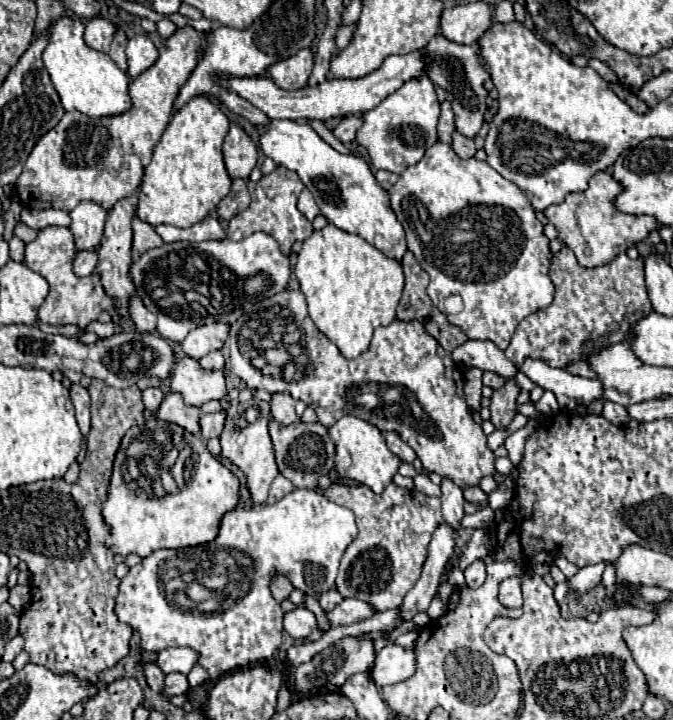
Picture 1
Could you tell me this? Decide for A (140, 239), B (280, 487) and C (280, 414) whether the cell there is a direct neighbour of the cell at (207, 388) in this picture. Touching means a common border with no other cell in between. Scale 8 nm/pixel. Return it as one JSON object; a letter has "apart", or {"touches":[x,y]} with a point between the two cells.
{"A":"apart","B":"apart","C":"apart"}

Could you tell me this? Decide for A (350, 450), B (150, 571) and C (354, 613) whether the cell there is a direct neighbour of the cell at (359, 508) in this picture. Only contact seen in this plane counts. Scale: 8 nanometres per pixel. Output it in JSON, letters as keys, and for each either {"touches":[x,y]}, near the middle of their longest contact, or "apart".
{"A":{"touches":[374,491]},"B":{"touches":[355,523]},"C":{"touches":[362,599]}}

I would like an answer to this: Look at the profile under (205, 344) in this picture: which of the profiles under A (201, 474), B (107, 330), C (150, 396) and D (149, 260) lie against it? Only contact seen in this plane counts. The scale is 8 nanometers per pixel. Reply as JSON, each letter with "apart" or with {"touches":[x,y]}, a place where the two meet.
{"A":"apart","B":"apart","C":"apart","D":{"touches":[194,329]}}

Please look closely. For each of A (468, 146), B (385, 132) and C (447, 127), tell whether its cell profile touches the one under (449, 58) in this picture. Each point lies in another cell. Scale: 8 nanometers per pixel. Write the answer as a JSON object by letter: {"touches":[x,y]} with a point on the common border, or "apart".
{"A":{"touches":[464,135]},"B":{"touches":[429,80]},"C":{"touches":[453,114]}}

